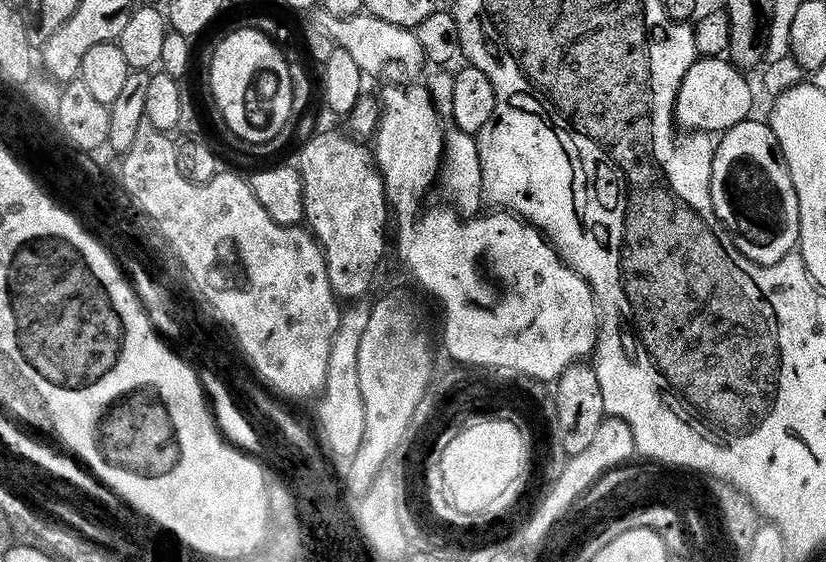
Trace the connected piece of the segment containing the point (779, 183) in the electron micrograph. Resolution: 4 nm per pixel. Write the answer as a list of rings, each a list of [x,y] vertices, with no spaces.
[[[756,119],[743,120],[719,137],[712,163],[712,205],[721,224],[731,233],[732,245],[750,262],[761,264],[764,268],[774,268],[791,252],[797,251],[800,242],[800,207],[792,175],[780,153],[780,143],[771,123],[764,121],[763,124]]]

